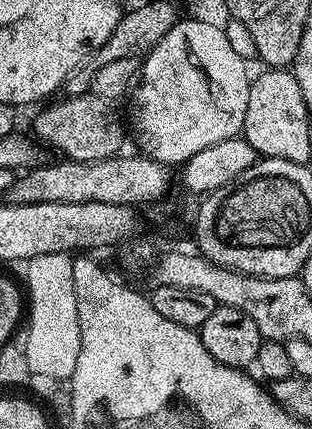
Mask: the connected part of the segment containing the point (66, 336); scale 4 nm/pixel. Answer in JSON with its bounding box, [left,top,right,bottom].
[25,253,80,382]

